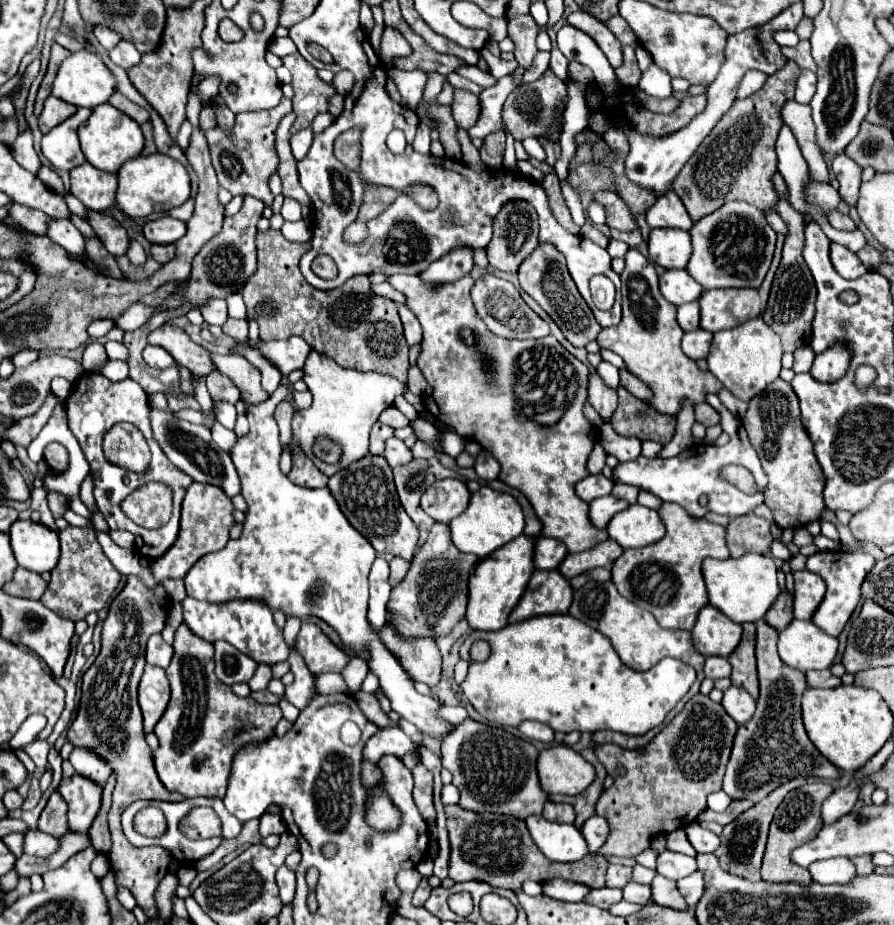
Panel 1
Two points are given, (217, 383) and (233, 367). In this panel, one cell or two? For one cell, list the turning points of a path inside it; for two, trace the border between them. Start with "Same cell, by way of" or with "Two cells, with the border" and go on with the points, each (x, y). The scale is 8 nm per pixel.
Two cells, with the border (217, 370), (220, 370), (234, 381), (240, 390), (241, 399)

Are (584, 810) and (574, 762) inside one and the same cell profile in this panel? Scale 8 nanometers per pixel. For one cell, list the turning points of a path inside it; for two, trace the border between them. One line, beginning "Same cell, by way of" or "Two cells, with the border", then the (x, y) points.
Two cells, with the border (549, 794), (579, 795), (594, 782), (596, 778), (594, 764), (589, 762), (581, 753)

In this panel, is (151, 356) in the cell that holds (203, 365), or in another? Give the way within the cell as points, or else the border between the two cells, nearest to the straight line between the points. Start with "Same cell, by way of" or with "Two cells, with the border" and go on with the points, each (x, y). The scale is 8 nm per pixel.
Two cells, with the border (149, 344), (159, 345), (166, 349), (176, 360), (177, 366)

